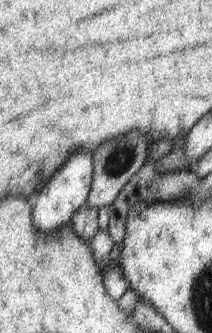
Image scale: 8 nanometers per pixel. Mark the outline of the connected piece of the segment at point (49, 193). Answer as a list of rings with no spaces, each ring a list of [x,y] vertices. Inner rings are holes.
[[[83,148],[75,152],[33,198],[34,228],[41,231],[43,235],[51,237],[51,235],[55,235],[55,233],[59,233],[64,227],[67,227],[67,224],[72,222],[73,217],[77,215],[77,211],[88,205],[93,183],[94,152]]]

